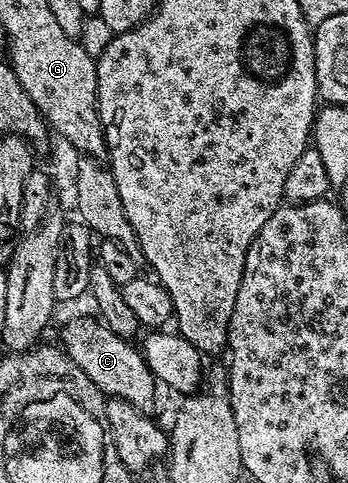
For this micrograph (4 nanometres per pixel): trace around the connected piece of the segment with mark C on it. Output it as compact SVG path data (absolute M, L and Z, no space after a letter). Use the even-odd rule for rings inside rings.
M97 317L74 318L62 330L61 349L80 368L84 368L84 376L100 388L106 398L119 398L128 400L136 408L150 412L153 411L154 397L157 396L159 387L156 385L154 373L142 358L141 349L131 344L127 339L116 336L106 326L106 323ZM155 386L155 387L154 387ZM158 389L158 390L157 390Z

